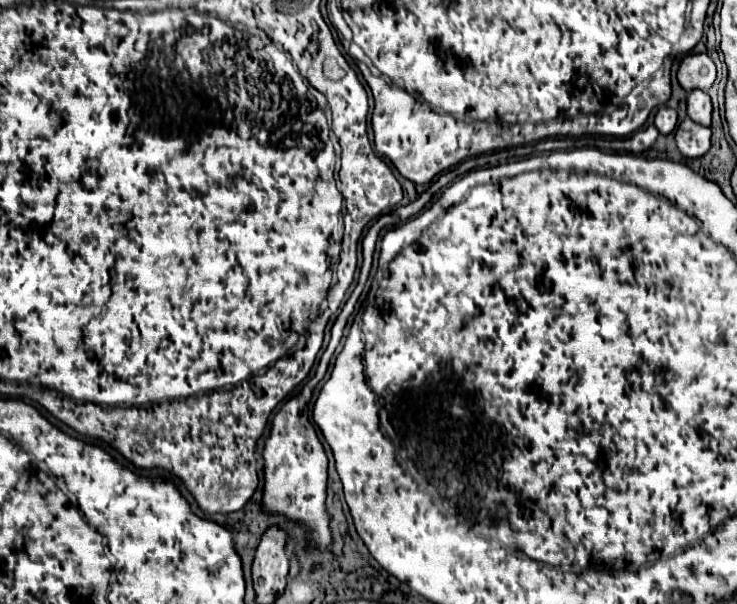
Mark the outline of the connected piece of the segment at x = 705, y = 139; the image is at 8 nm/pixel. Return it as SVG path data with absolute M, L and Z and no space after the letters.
M685 118L675 132L677 148L687 158L699 158L703 156L711 146L711 128L699 126L691 118Z

